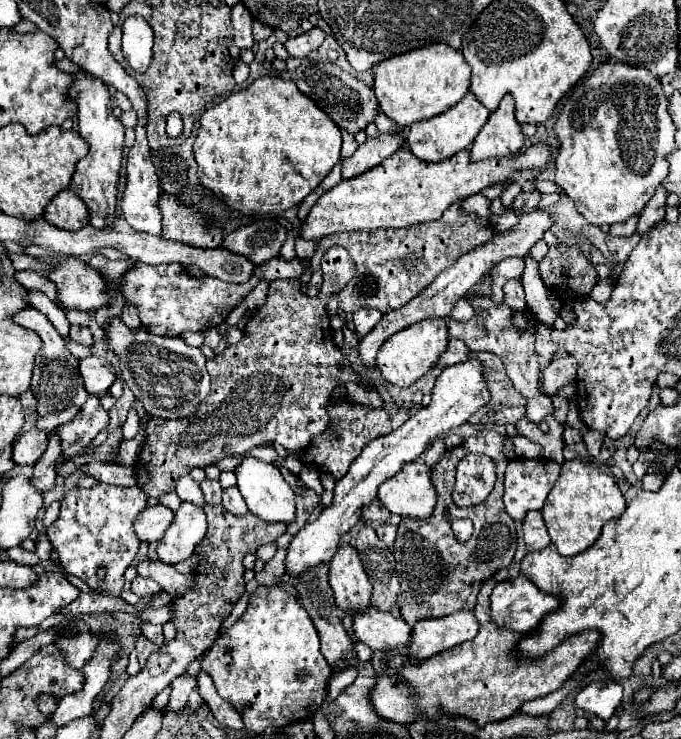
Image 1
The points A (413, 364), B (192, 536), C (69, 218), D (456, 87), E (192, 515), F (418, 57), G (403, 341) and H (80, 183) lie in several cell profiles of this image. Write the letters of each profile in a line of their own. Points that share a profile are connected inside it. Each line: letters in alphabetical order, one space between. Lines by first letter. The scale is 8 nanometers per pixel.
A G
B E
C
D F
H

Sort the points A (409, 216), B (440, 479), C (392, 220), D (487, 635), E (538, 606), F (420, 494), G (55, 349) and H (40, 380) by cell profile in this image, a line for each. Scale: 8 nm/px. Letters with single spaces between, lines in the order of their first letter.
A C
B
D
E
F
G H

